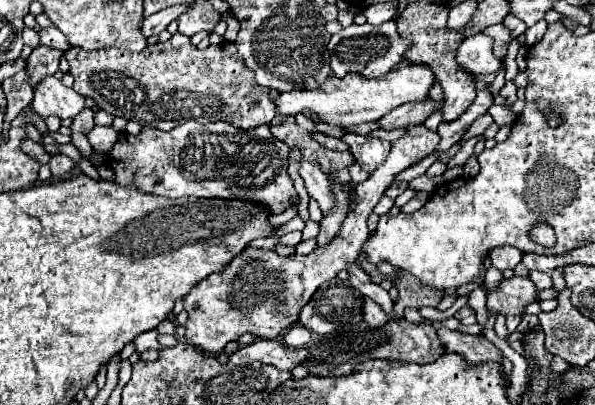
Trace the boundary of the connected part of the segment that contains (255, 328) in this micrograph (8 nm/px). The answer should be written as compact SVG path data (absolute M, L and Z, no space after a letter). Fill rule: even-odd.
M422 123L406 127L406 135L392 143L388 159L376 171L372 171L364 183L354 187L354 209L348 211L336 239L332 239L330 245L316 247L310 255L290 257L280 257L270 249L246 247L230 261L226 271L212 273L210 279L196 283L194 289L190 289L190 293L184 297L184 309L188 311L184 335L186 341L200 351L214 355L220 353L226 343L236 341L244 333L252 333L258 339L276 339L284 335L298 321L302 307L312 299L314 291L324 281L334 279L342 269L346 269L348 263L358 259L362 245L370 235L366 219L394 177L412 163L428 157L436 149L438 141L438 133L430 131Z

